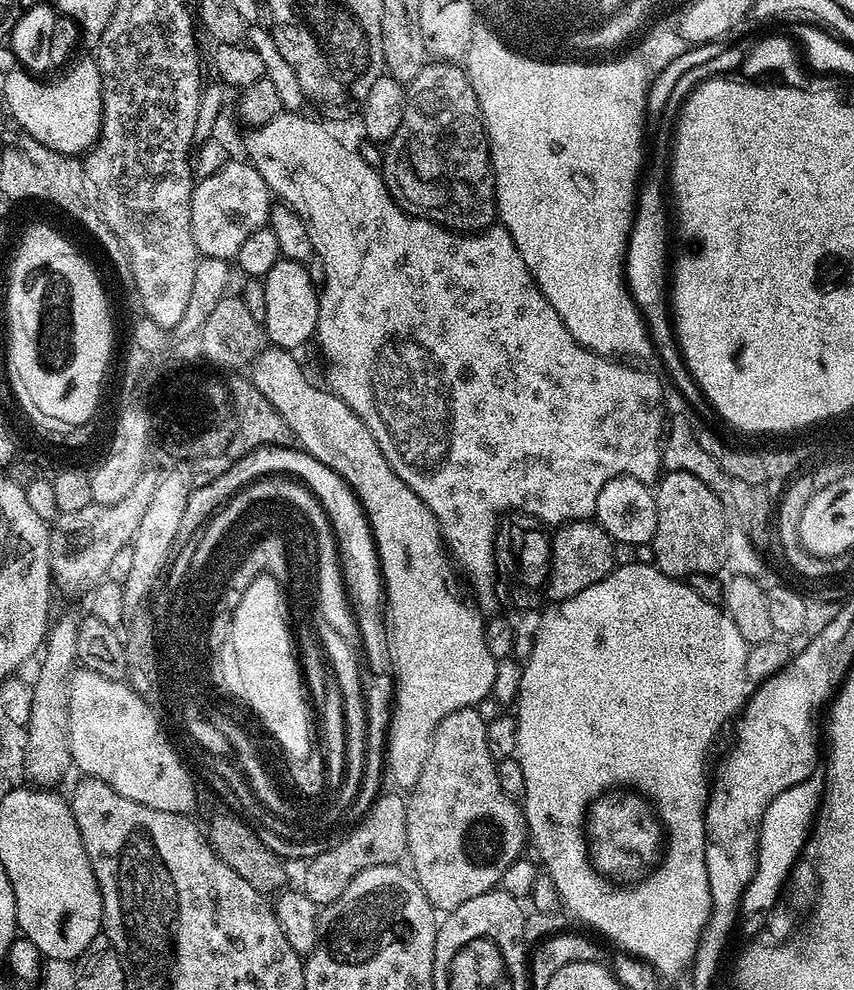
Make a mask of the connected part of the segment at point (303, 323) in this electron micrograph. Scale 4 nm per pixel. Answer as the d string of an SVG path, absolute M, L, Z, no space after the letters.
M280 258L276 265L262 277L266 294L266 314L262 325L269 345L297 350L316 335L320 297L318 288L310 280L305 265Z

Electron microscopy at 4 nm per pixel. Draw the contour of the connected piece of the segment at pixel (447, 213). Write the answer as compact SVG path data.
M447 60L425 62L404 90L404 113L398 130L387 141L382 156L382 175L394 202L410 216L420 216L443 224L453 232L471 234L493 227L497 219L496 183L492 173L492 153L488 151L488 131L484 129L478 94L474 94L467 71Z

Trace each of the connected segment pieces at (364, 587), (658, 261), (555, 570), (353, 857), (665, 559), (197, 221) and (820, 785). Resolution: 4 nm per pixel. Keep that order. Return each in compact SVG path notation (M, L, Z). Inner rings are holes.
M255 448L250 454L238 458L230 470L222 470L218 478L206 482L206 486L195 486L189 491L184 505L186 514L182 518L182 526L176 535L176 541L189 543L197 535L198 529L211 520L212 515L219 512L235 492L241 492L253 481L265 477L279 477L287 474L304 485L312 492L324 508L325 514L335 536L336 551L339 555L340 570L345 589L348 593L348 603L356 616L356 625L360 631L359 640L368 640L367 646L378 646L382 630L388 630L386 619L386 601L384 598L384 577L380 575L380 559L376 553L376 543L368 525L368 516L360 505L360 500L352 493L352 488L330 466L318 462L309 452L295 448Z
M652 172L639 181L636 189L636 212L632 215L632 229L628 235L628 250L624 254L624 279L628 293L636 309L644 318L648 335L652 338L655 355L660 355L676 392L693 408L693 413L703 413L706 408L704 391L696 384L692 371L684 363L680 346L676 343L676 329L670 315L670 256L668 260L668 224L670 228L670 208L664 205L666 188L660 185L660 176Z
M575 520L569 524L559 525L551 533L552 568L548 571L546 593L549 601L555 602L574 598L578 590L586 590L586 586L594 586L594 582L602 582L617 567L614 558L614 541L606 534L601 524L592 520Z
M385 791L377 796L370 806L370 810L363 813L362 819L357 823L360 832L352 836L347 844L341 844L340 848L314 857L313 860L307 861L303 865L309 873L308 883L302 886L302 891L317 906L333 904L344 893L346 886L350 886L350 882L362 870L366 870L370 866L395 864L405 859L408 851L408 839L406 838L406 810L408 805L405 797L399 791L391 791Z
M665 471L654 488L658 510L658 530L652 539L655 565L667 576L687 578L694 574L716 574L728 563L726 538L730 519L724 513L721 493L694 474ZM676 480L680 480L680 500L676 500Z
M230 160L217 174L201 177L193 187L191 233L201 257L232 260L252 232L267 225L272 195L255 167L242 160Z
M814 770L810 778L802 778L798 786L790 786L790 790L782 790L770 806L766 806L766 814L760 827L760 849L756 855L756 873L746 886L742 901L743 911L756 916L759 912L768 912L776 904L786 881L791 877L792 870L799 859L804 844L811 835L816 817L820 810L820 802L824 798L825 773Z

